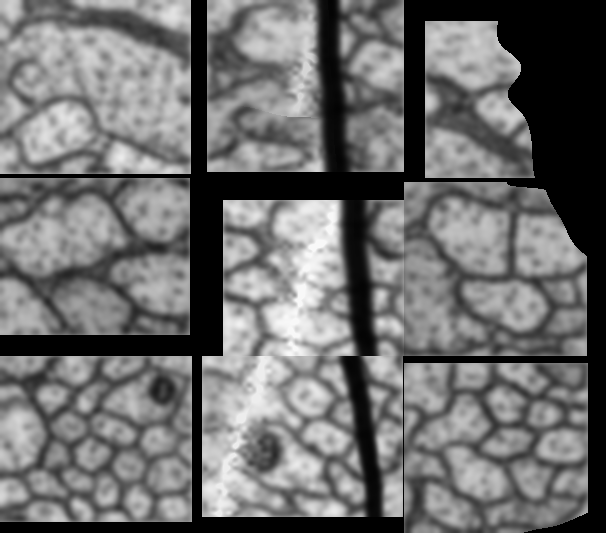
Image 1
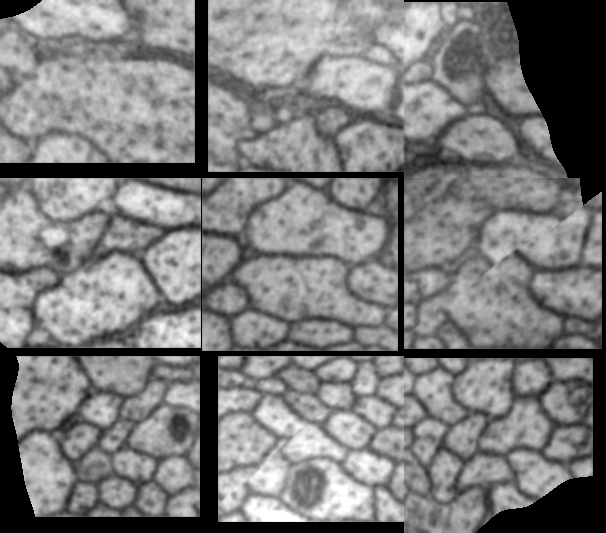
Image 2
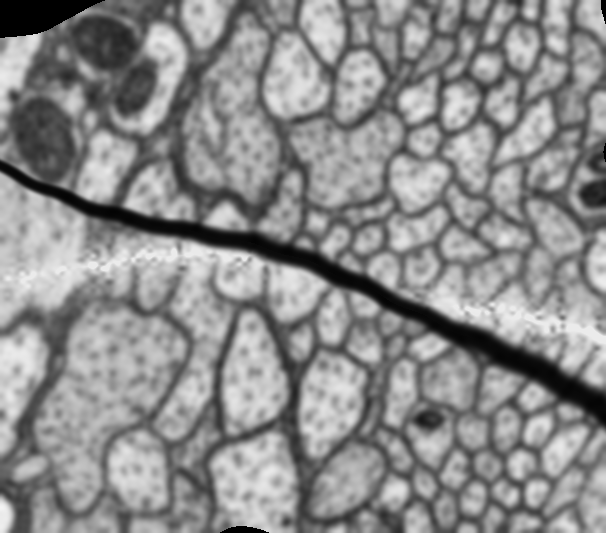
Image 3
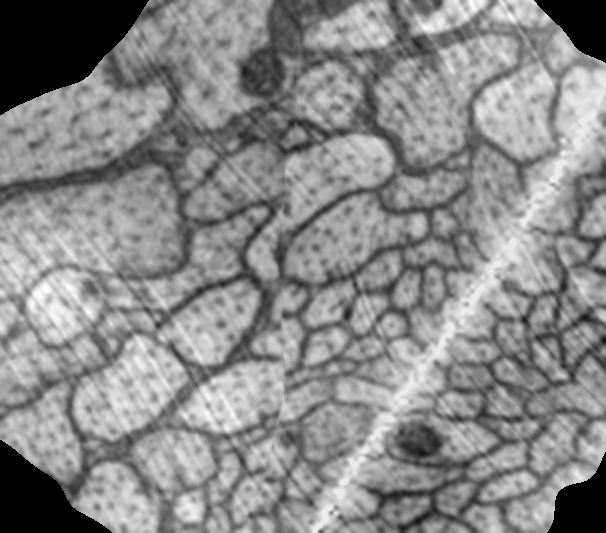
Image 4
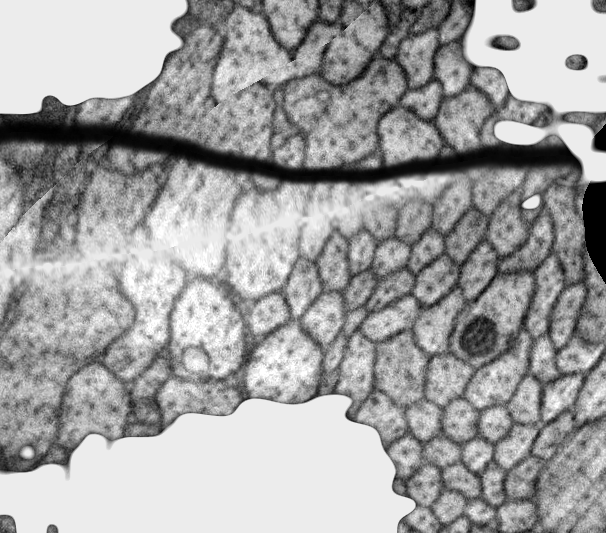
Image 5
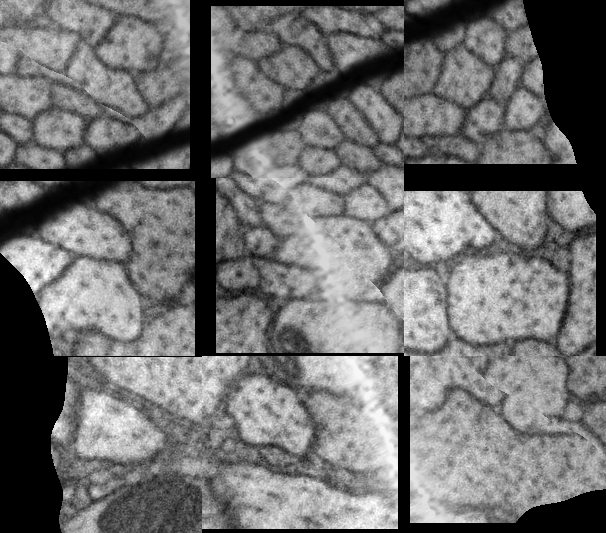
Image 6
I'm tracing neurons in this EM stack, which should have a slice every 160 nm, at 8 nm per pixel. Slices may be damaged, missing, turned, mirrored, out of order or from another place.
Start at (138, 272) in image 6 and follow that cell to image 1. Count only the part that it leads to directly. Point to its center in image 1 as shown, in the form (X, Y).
(414, 294)

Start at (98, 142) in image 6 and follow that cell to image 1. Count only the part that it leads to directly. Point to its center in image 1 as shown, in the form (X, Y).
(506, 443)

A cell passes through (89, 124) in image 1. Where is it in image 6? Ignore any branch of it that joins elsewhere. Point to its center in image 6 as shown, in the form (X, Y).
(524, 379)

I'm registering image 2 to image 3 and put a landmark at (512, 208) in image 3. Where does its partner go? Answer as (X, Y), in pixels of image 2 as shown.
(460, 468)

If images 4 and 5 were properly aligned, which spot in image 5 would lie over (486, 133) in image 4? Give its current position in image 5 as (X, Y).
(292, 75)

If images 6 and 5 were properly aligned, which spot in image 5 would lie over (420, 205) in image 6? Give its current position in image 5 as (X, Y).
(291, 376)

